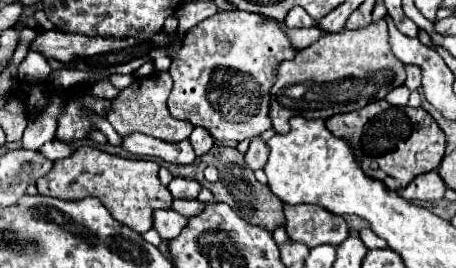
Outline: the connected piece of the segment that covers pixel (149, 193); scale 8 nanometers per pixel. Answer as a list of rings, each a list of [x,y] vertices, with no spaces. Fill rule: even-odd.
[[[83,145],[73,155],[55,161],[51,173],[37,181],[37,189],[41,195],[69,201],[97,197],[119,223],[145,233],[153,225],[153,209],[169,209],[173,201],[171,191],[159,181],[157,173],[159,163],[151,159],[123,159]]]

